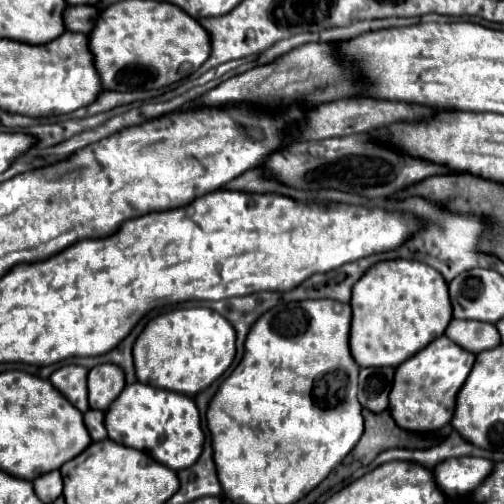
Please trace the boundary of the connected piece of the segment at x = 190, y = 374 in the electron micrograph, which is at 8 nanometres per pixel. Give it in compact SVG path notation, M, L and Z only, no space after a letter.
M173 309L151 319L133 345L135 375L141 383L195 395L219 379L235 357L235 329L211 309Z

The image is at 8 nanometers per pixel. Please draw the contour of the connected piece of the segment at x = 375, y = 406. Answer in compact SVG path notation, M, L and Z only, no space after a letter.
M363 367L359 371L359 403L363 407L367 407L373 413L381 413L387 409L387 405L389 405L387 395L389 395L391 385L393 385L393 371L395 371L393 367L373 367L373 369Z

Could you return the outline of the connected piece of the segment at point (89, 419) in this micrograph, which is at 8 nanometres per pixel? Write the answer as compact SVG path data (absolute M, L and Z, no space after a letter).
M89 409L87 413L83 413L85 427L87 427L87 431L89 431L93 441L103 441L107 437L107 431L105 431L105 425L103 425L103 417L105 417L105 413L103 411L95 411L95 409Z

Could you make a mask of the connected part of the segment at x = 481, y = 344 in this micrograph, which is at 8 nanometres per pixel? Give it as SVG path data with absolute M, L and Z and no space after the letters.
M451 319L451 323L445 329L445 335L457 345L461 345L463 349L469 349L469 353L481 353L501 343L495 325L489 325L483 321Z

